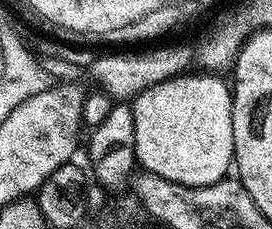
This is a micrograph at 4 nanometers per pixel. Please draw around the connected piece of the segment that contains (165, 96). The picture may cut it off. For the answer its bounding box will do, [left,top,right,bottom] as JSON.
[131,74,234,186]

